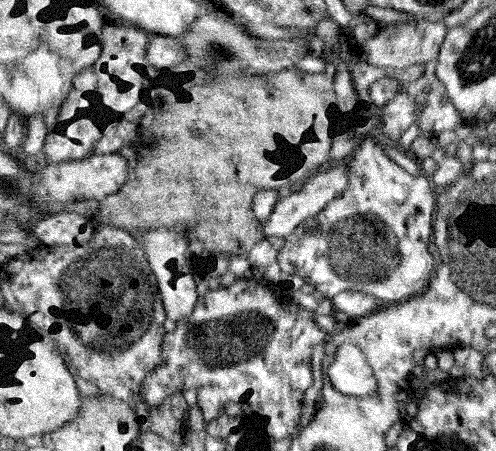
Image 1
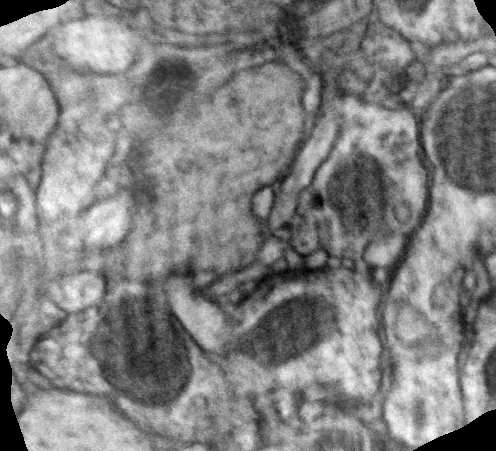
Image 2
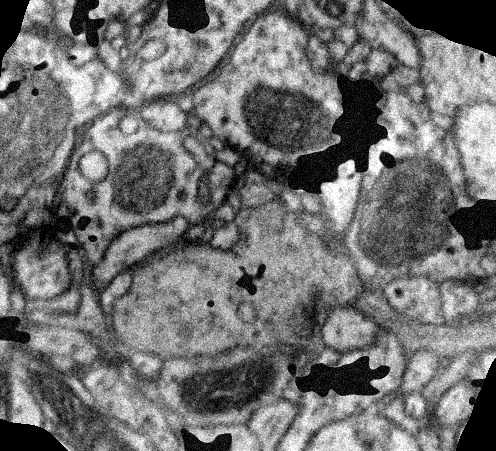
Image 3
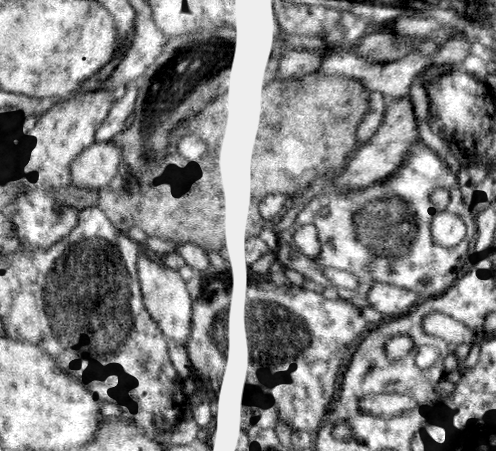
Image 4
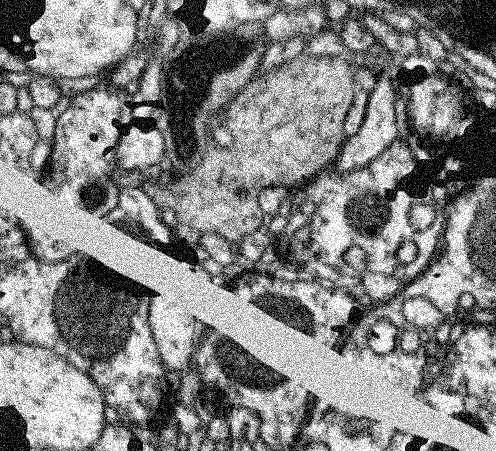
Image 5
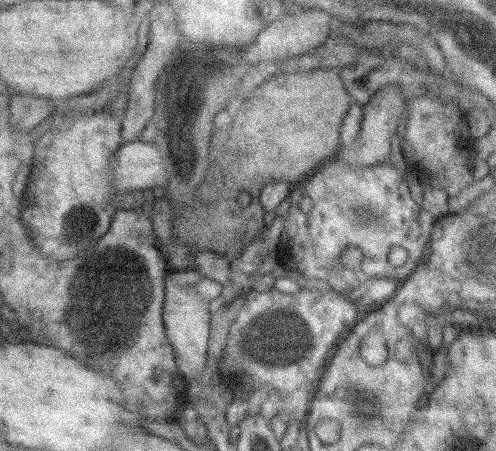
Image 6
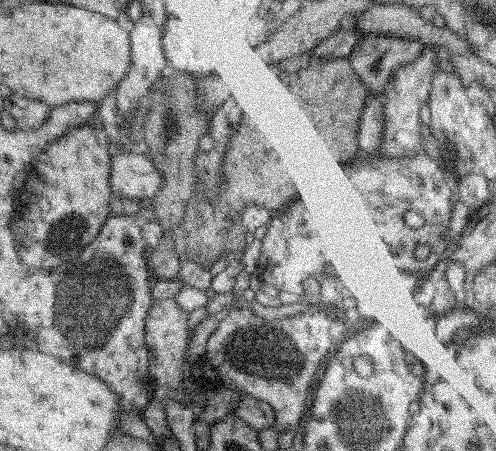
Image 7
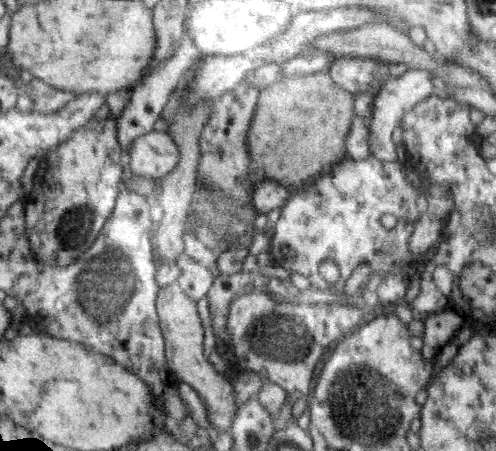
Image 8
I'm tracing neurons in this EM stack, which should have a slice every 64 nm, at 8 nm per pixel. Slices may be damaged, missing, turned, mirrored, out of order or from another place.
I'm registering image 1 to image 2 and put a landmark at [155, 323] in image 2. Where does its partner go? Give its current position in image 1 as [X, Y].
[133, 273]

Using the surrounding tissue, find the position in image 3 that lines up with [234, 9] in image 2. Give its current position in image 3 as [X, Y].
[115, 409]

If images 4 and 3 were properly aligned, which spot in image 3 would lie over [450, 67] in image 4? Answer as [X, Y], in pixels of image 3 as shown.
[41, 305]

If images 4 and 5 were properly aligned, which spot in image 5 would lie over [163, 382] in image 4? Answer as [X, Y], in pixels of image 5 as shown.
[154, 389]

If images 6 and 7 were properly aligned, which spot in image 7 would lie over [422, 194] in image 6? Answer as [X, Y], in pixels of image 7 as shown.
[460, 179]

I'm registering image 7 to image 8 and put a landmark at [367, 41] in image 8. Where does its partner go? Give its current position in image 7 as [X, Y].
[381, 20]

